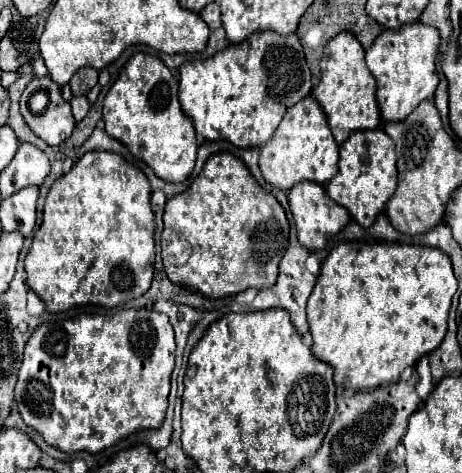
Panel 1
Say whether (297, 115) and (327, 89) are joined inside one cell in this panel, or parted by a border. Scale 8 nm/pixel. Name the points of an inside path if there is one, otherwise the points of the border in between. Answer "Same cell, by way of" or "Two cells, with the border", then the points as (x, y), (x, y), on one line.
Two cells, with the border (311, 93), (326, 113), (330, 130), (339, 145)

